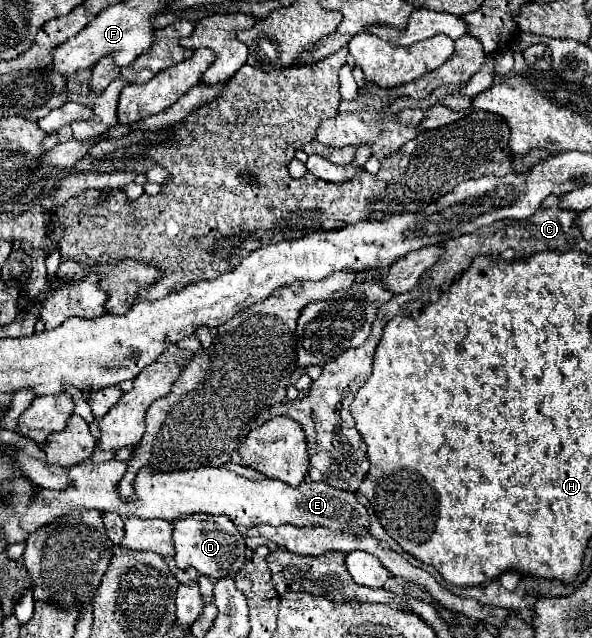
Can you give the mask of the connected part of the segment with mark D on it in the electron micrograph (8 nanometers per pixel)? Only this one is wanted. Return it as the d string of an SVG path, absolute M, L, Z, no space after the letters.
M192 514L173 522L173 544L177 548L177 566L181 570L195 568L199 574L219 580L233 578L245 564L245 538L225 515Z

